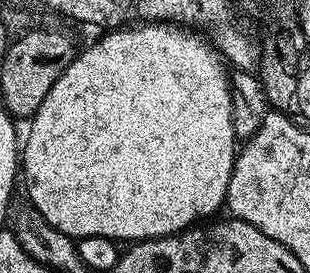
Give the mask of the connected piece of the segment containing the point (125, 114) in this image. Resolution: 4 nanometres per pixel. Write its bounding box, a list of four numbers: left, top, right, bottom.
[20,22,236,244]

